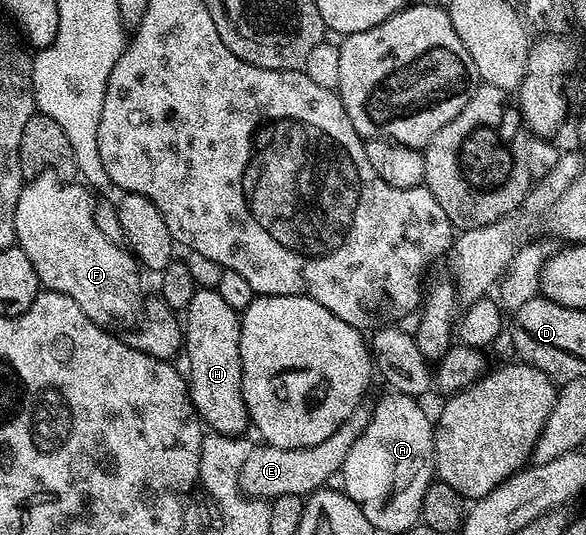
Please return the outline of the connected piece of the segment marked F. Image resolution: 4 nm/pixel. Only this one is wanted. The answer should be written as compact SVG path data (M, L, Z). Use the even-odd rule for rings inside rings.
M49 173L31 178L23 186L16 201L16 245L24 249L24 253L28 253L28 261L32 261L32 269L36 269L38 282L45 290L64 293L64 297L72 297L72 301L76 301L76 305L80 305L80 309L84 309L86 316L96 325L107 329L130 329L139 322L144 306L143 272L138 260L126 247L112 245L112 241L108 241L108 237L104 237L100 229L96 229L95 200L90 199L90 196L91 192L78 181L63 181Z

